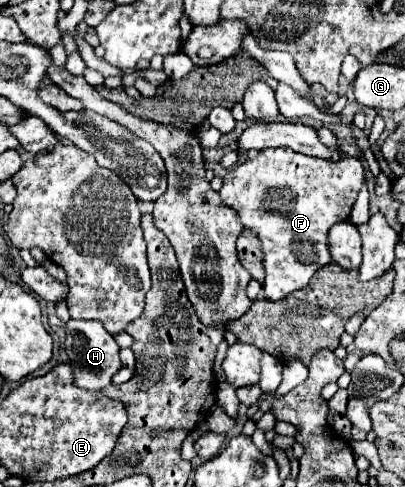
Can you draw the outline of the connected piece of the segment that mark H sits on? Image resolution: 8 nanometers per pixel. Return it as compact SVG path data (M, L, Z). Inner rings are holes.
M69 319L65 325L65 335L65 351L73 369L73 383L79 389L101 393L107 385L111 385L113 375L121 369L119 345L113 335L107 333L107 329L95 319Z

